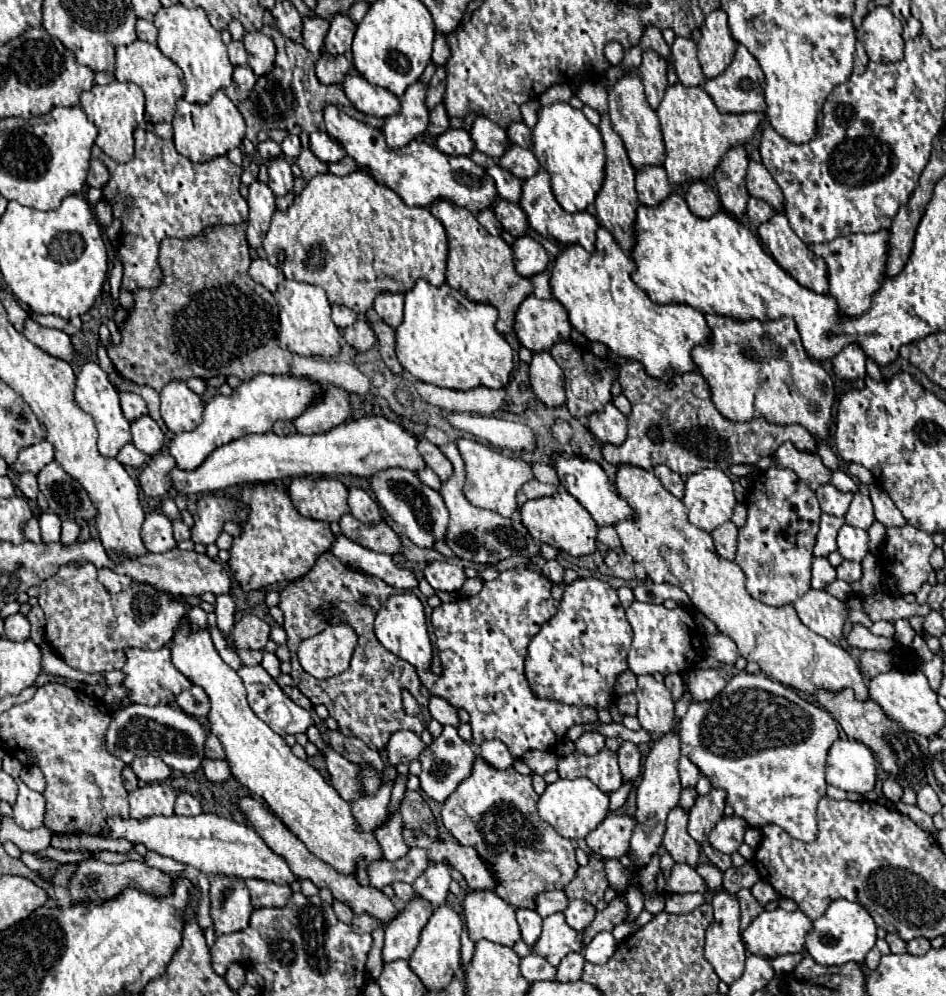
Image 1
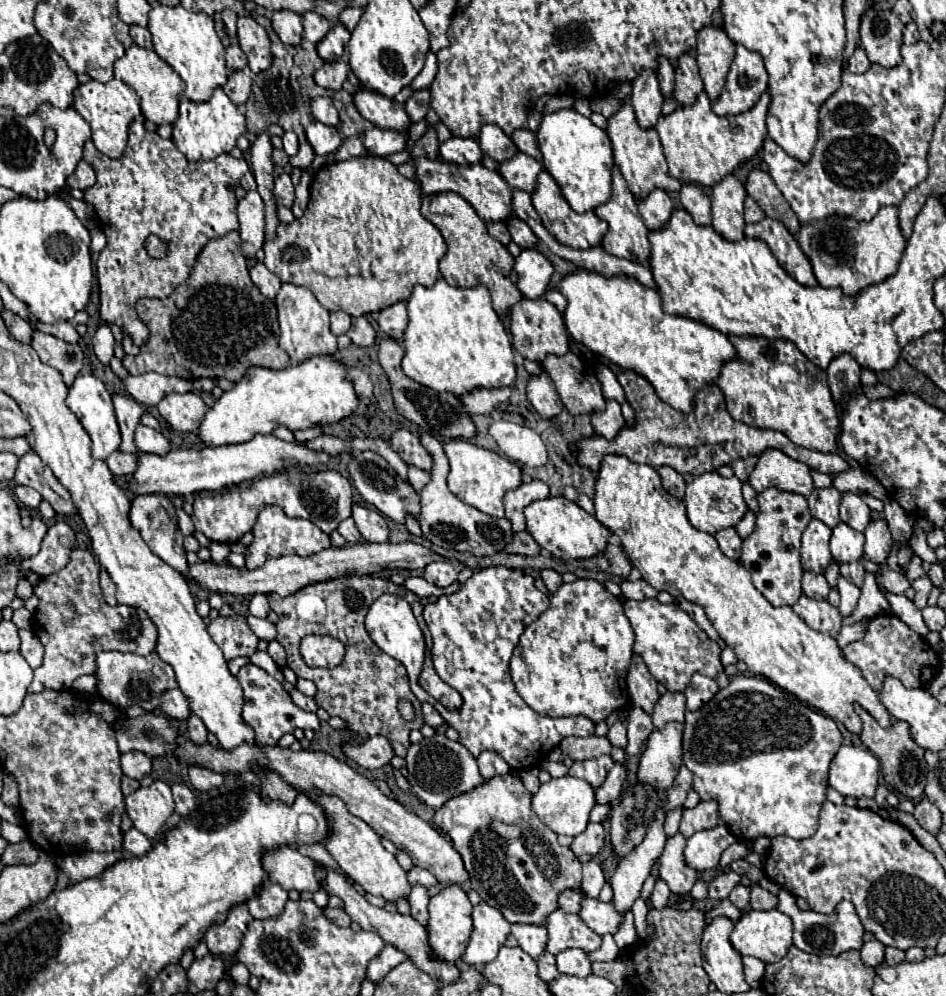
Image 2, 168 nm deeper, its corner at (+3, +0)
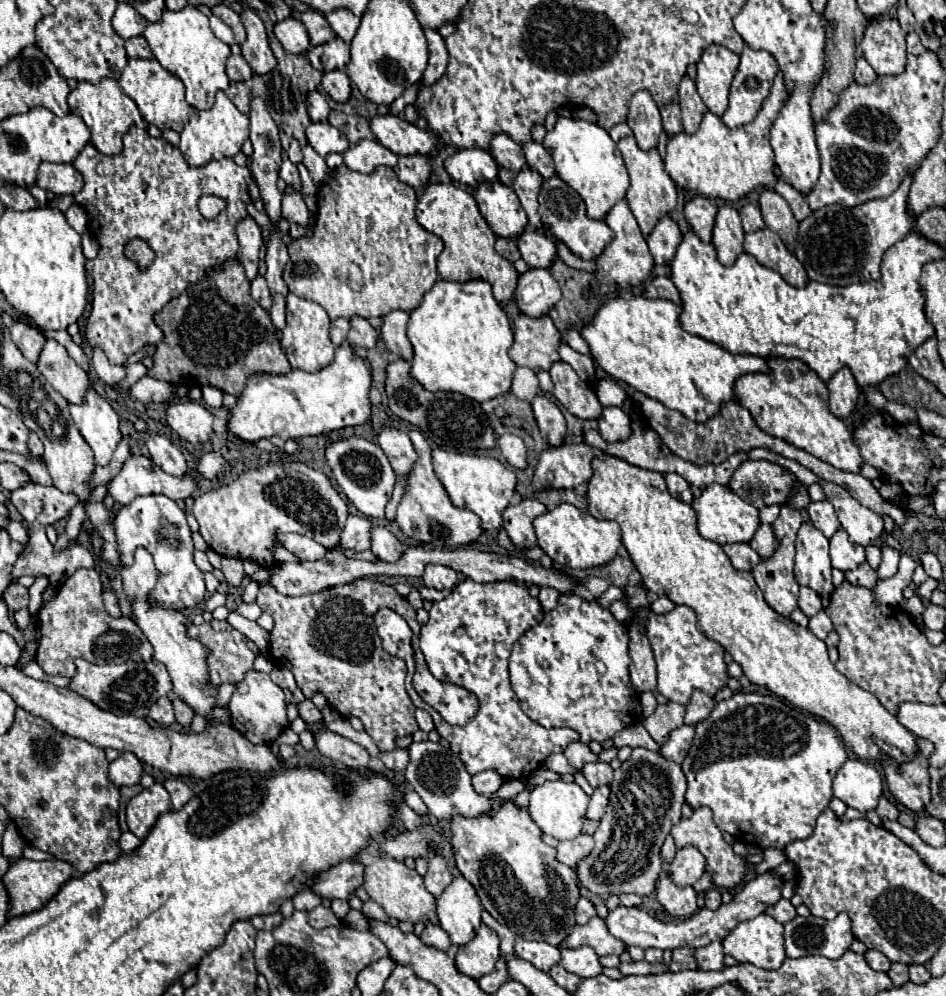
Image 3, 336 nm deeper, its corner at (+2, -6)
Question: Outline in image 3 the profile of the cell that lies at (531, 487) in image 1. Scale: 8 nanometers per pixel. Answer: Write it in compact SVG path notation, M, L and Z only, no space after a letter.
M525 498L515 506L503 510L503 528L509 534L511 542L523 550L537 544L533 532L533 518L547 512L547 506L537 498Z

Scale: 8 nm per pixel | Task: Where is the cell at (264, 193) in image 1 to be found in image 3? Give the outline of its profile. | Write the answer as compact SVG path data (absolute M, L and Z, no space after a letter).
M247 216L239 220L237 224L237 236L239 236L239 254L237 260L243 264L247 278L253 280L257 276L257 264L259 264L259 250L263 246L263 234L255 218Z

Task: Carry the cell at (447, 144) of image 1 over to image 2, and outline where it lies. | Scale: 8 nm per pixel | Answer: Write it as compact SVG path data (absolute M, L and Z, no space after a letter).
M454 136L440 144L440 156L446 162L454 162L458 166L472 166L472 164L480 164L484 154L476 138L456 138Z

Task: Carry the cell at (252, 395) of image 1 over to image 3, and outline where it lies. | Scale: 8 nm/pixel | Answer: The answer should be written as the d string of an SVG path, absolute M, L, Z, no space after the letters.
M339 346L335 350L335 360L311 374L303 370L293 370L285 376L253 374L247 380L243 394L237 398L235 408L229 410L227 430L243 442L253 444L275 434L283 440L299 440L347 426L359 426L371 416L369 388L371 372L367 362L355 360L351 346Z

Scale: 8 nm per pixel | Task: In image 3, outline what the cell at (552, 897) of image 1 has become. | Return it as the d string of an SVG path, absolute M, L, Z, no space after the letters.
M581 898L581 900L577 902L577 906L575 906L575 920L577 920L579 924L587 924L593 916L595 916L593 904L591 904L587 898Z

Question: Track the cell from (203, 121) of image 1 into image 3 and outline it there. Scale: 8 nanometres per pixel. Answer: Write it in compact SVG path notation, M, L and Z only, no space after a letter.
M217 92L213 108L193 110L189 114L189 120L185 122L185 128L181 132L179 150L189 162L189 166L205 166L211 160L235 156L247 138L249 138L249 118L235 108L235 104L225 96L225 92Z

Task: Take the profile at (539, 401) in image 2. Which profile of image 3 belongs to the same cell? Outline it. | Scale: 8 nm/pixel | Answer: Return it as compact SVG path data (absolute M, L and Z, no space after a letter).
M537 394L533 398L531 406L533 406L533 414L535 414L535 420L537 420L539 432L545 438L545 442L549 442L551 446L563 444L565 418L563 418L561 410L557 408L557 404L553 400L549 400L547 396Z

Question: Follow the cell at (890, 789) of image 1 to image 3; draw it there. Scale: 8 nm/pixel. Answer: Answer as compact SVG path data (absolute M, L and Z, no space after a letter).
M881 798L881 800L879 800L879 806L877 806L877 814L879 814L881 818L895 820L895 818L899 816L899 810L897 810L897 806L893 806L887 798Z

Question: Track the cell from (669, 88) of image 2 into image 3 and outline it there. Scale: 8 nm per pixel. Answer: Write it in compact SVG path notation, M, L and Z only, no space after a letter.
M669 102L661 108L661 118L663 118L663 128L667 130L669 136L673 136L675 132L681 132L681 108L675 102Z

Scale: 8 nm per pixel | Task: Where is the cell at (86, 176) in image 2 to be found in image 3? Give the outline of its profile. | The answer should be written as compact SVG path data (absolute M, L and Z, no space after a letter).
M43 162L39 166L37 186L53 194L77 194L83 188L83 176L73 168L73 164Z

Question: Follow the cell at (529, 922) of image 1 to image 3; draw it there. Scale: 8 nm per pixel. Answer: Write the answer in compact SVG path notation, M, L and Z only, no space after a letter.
M517 936L515 954L519 958L531 962L535 968L539 968L543 972L549 972L549 968L559 962L557 946L551 946L547 942L537 942L537 940L525 940L523 936Z

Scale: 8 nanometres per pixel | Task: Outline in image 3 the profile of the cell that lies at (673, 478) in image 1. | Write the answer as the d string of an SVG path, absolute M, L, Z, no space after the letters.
M665 474L665 480L667 480L667 488L669 488L671 496L675 496L675 498L687 502L687 504L691 504L693 494L691 494L691 488L685 482L685 478L681 478L679 474Z

